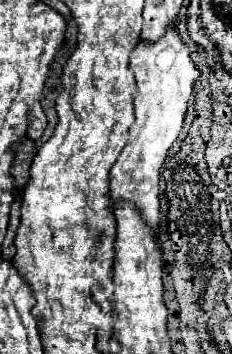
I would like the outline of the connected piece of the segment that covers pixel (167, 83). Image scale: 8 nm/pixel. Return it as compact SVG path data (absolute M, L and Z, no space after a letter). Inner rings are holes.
M169 28L167 36L157 40L157 44L145 44L143 40L139 40L137 48L133 50L129 68L133 70L139 88L135 96L135 124L129 128L129 140L109 172L109 198L111 204L135 204L145 224L149 224L149 228L153 230L157 248L161 250L161 242L157 236L161 174L159 170L181 134L187 102L191 98L193 84L199 78L199 70L189 58L189 48L183 44L175 28Z

